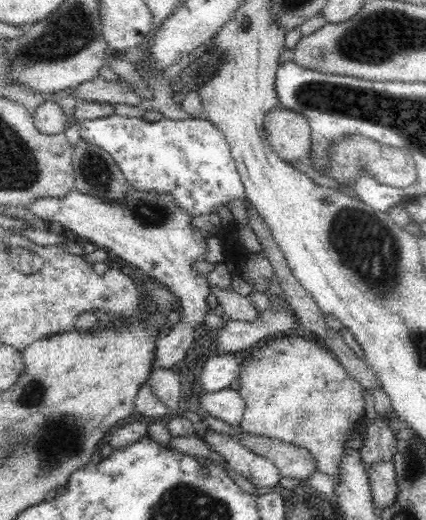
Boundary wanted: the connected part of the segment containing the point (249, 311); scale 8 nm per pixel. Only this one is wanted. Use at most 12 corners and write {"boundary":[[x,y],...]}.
{"boundary":[[220,290],[208,294],[229,321],[252,324],[260,311],[248,296]]}

